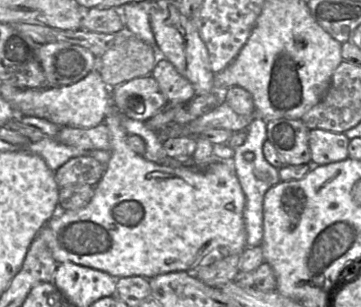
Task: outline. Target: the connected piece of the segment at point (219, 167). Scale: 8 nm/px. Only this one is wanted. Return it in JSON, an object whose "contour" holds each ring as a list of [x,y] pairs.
{"contour":[[[109,90],[108,114],[104,124],[111,133],[112,156],[103,177],[94,187],[91,202],[82,209],[60,210],[46,224],[50,229],[48,246],[56,262],[72,262],[104,271],[113,277],[141,276],[151,279],[169,272],[194,269],[214,249],[219,250],[223,258],[241,255],[247,247],[243,219],[246,199],[233,167],[233,159],[213,162],[200,172],[146,160],[128,145],[128,134],[121,124],[120,113],[111,101]]]}

